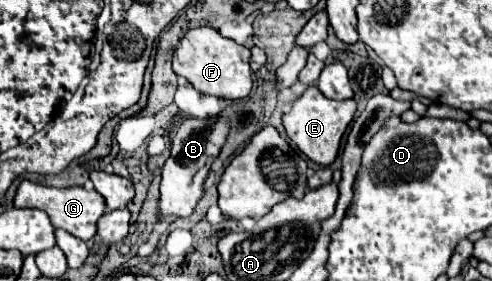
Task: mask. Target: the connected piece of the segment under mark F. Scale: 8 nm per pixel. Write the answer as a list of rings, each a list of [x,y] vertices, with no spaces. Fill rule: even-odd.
[[[199,26],[187,30],[179,40],[173,54],[173,70],[175,74],[187,78],[201,94],[213,94],[227,100],[239,100],[249,96],[251,92],[251,68],[249,68],[251,52],[245,46],[221,36],[211,26]]]

